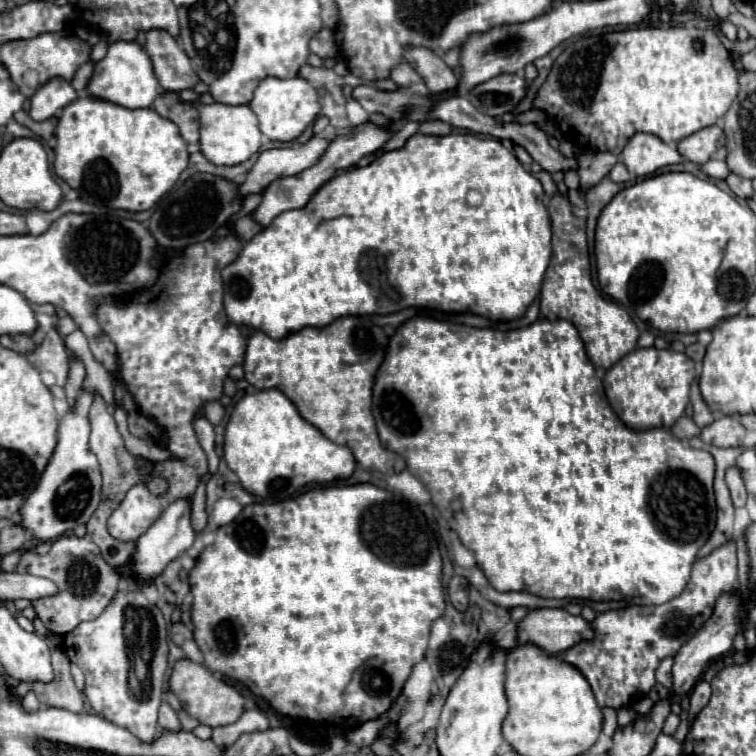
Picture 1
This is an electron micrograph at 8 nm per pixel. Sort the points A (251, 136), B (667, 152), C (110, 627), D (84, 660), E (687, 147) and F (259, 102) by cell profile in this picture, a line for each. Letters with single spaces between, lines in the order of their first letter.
A
B
C D
E
F

